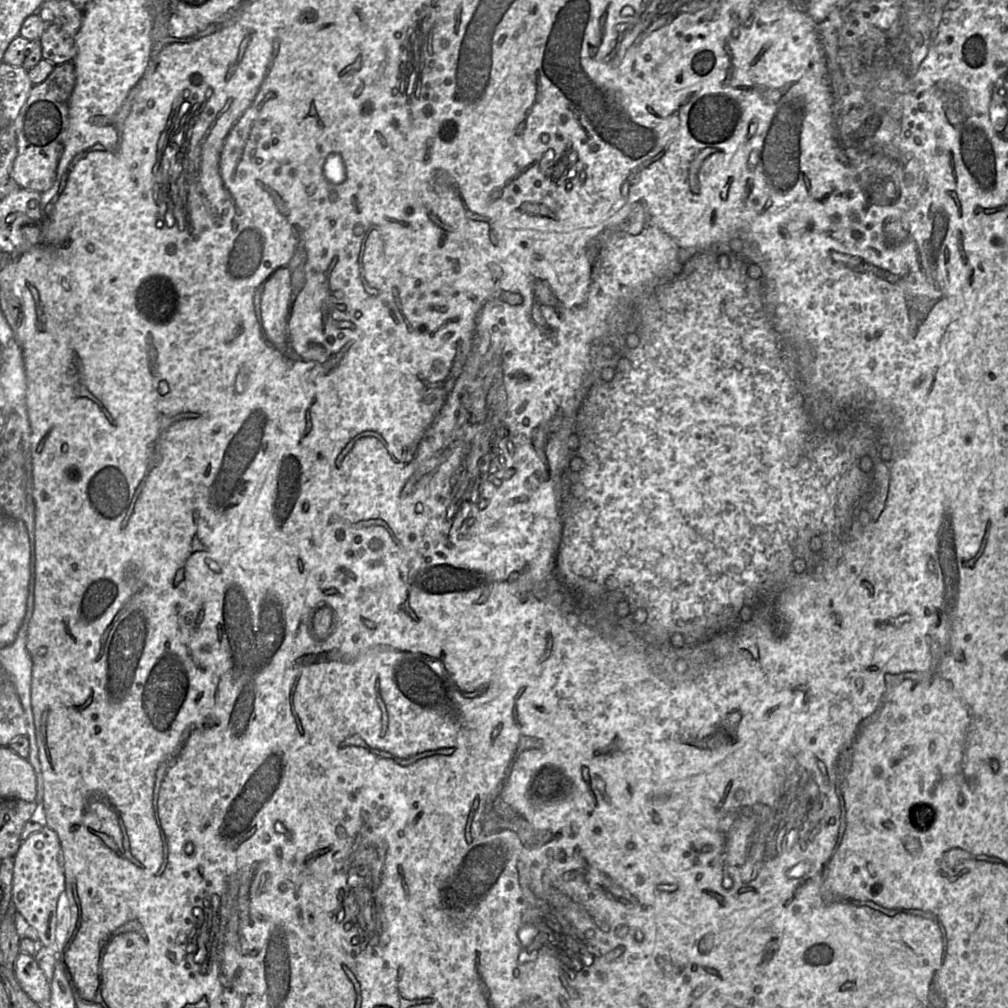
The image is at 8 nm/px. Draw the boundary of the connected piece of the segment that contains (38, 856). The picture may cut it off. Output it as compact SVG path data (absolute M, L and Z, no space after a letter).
M44 825L38 832L32 833L26 840L22 841L14 856L13 879L12 879L12 904L27 923L36 930L39 945L46 947L54 954L58 954L58 935L68 935L71 925L72 900L66 893L64 876L64 857L57 833L50 827Z

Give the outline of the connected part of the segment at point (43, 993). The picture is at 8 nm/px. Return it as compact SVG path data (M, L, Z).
M19 952L14 972L22 990L39 1006L46 1006L50 999L50 983L33 956Z

